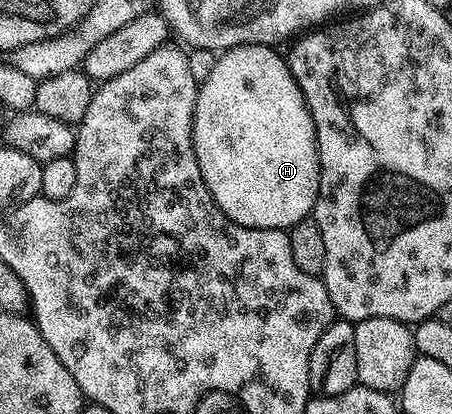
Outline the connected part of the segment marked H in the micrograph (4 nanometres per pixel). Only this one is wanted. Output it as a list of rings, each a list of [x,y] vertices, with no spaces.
[[[245,44],[239,48],[227,48],[217,57],[218,60],[210,68],[206,77],[201,77],[198,85],[198,97],[194,102],[194,120],[191,122],[192,138],[196,150],[196,162],[200,166],[200,174],[212,194],[212,198],[220,206],[220,210],[229,220],[235,220],[246,228],[280,228],[288,230],[296,222],[307,219],[313,213],[314,203],[318,197],[320,186],[320,162],[318,161],[318,143],[316,130],[312,122],[312,114],[306,105],[300,86],[292,78],[290,68],[285,59],[277,56],[273,47],[264,44]]]

